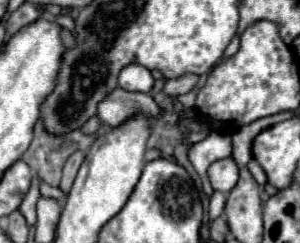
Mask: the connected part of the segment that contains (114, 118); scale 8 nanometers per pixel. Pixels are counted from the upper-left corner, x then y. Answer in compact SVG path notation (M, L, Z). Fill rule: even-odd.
M114 88L100 104L98 104L98 118L110 126L118 126L136 112L162 116L162 108L152 100L150 94L128 92L122 88Z

